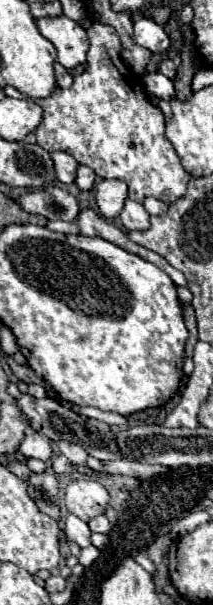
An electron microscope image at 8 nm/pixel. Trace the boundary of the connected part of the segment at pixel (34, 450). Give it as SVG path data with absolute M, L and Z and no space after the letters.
M27 428L25 440L21 442L19 452L21 452L23 456L27 456L27 458L37 458L37 460L41 460L41 462L47 462L47 460L51 458L51 454L53 454L53 450L51 450L51 440L49 440L49 438L43 438L43 436L37 434L35 430Z

